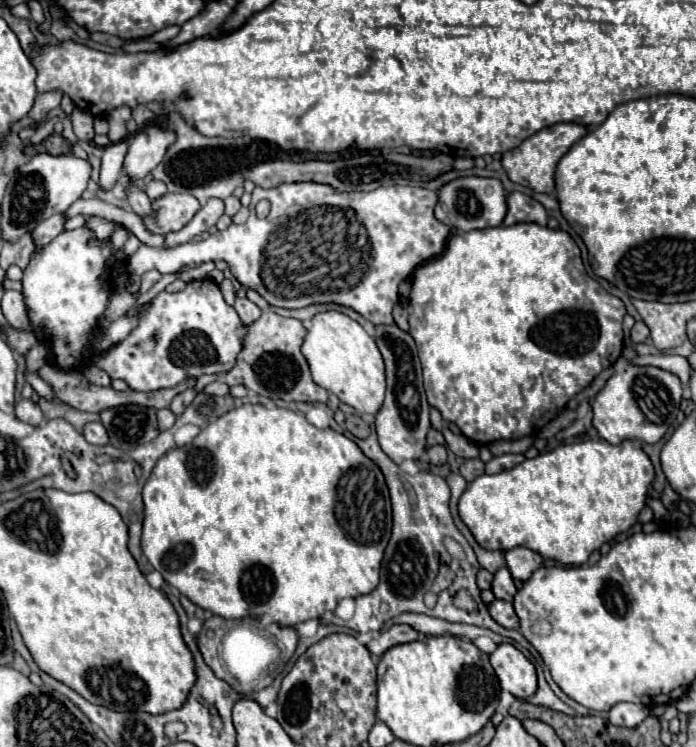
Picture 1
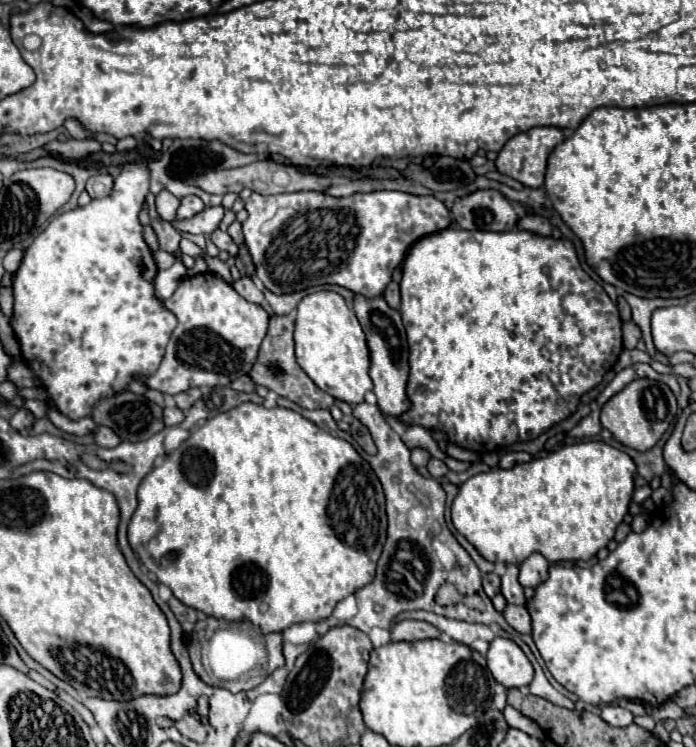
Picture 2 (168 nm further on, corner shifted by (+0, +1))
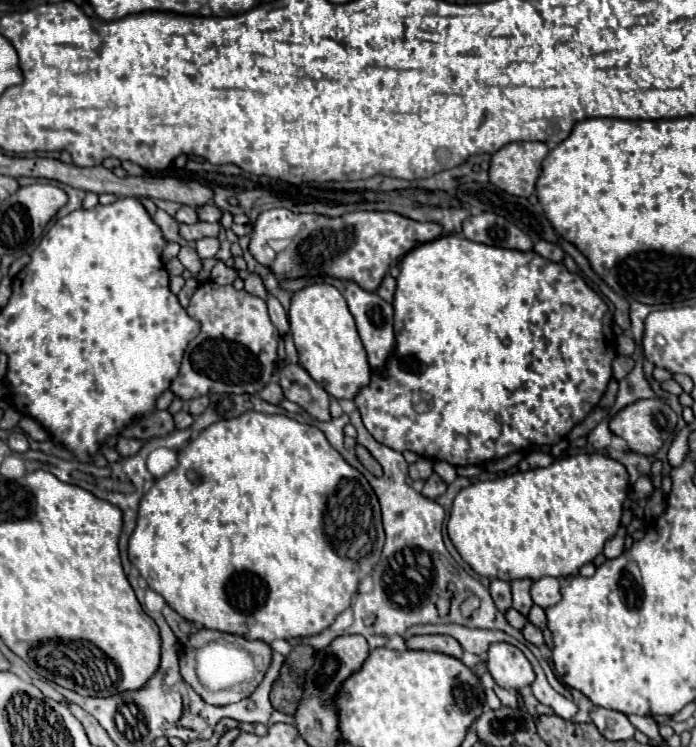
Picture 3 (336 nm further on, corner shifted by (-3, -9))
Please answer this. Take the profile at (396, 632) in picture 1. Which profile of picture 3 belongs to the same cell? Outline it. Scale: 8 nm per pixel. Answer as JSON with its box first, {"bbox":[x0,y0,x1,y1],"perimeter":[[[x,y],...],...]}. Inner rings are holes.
{"bbox":[408,636,464,658],"perimeter":[[[412,636],[408,640],[408,648],[410,650],[432,650],[432,652],[442,652],[454,658],[462,658],[464,650],[458,644],[458,640],[454,640],[452,636]]]}

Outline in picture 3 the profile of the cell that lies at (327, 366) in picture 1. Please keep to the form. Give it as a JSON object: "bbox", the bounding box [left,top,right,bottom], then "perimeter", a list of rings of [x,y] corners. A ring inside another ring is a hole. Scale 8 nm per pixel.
{"bbox":[290,284,370,400],"perimeter":[[[310,284],[290,298],[290,332],[298,350],[300,366],[330,396],[352,400],[360,386],[368,384],[370,364],[358,336],[346,298],[332,284]]]}

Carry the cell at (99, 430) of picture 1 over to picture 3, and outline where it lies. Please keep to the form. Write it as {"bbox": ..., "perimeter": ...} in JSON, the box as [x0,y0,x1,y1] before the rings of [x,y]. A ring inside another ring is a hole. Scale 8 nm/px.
{"bbox":[116,436,144,458],"perimeter":[[[120,436],[116,450],[118,450],[118,454],[120,454],[122,458],[128,458],[128,456],[138,454],[138,450],[142,448],[142,444],[144,444],[144,442],[140,442],[140,440],[136,440],[136,438],[124,438],[124,436]]]}

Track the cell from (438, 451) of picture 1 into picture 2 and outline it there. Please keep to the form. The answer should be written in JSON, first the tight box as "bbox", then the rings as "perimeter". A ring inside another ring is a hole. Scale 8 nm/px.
{"bbox":[427,458,449,478],"perimeter":[[[431,458],[431,460],[429,460],[427,470],[431,472],[431,476],[433,476],[433,478],[441,478],[441,476],[445,476],[445,474],[449,472],[449,468],[447,468],[441,460],[437,460],[437,458]]]}

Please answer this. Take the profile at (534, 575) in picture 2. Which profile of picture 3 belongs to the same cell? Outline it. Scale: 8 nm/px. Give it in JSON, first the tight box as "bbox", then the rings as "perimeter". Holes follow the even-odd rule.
{"bbox":[532,578,560,608],"perimeter":[[[540,578],[532,584],[532,600],[540,608],[550,608],[560,602],[560,584],[556,578]]]}

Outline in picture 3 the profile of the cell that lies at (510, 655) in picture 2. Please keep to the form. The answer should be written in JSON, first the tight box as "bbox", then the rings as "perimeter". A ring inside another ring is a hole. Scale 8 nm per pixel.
{"bbox":[488,642,534,690],"perimeter":[[[496,642],[488,648],[488,672],[502,688],[516,688],[522,690],[532,684],[534,670],[528,658],[512,644]]]}

